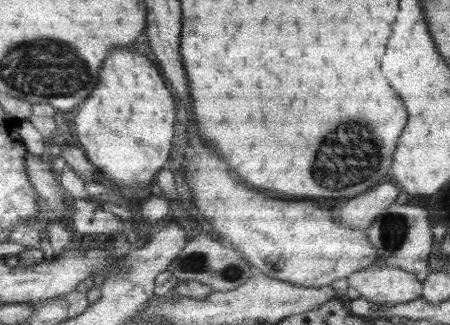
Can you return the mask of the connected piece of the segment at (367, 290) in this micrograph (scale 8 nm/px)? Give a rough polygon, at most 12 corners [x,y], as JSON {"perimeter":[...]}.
{"perimeter":[[377,262],[345,279],[374,304],[419,298],[412,273]]}

